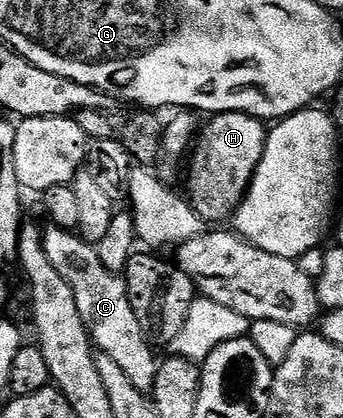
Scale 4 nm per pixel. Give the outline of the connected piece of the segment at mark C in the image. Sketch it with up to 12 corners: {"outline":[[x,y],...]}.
{"outline":[[51,225],[43,244],[98,350],[150,392],[159,363],[126,278]]}

